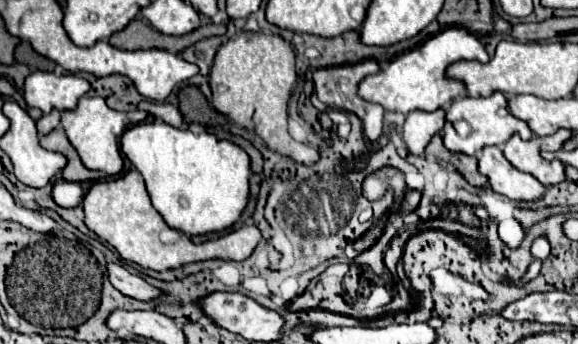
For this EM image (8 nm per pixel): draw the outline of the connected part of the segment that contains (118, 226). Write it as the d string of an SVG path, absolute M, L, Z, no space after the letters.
M129 170L119 180L93 184L93 188L85 194L83 212L85 212L87 228L93 230L101 240L111 244L123 260L135 262L143 268L151 268L157 272L163 272L169 268L181 268L185 264L211 260L211 258L245 260L251 256L251 252L261 240L261 232L257 226L243 226L239 230L233 230L215 240L207 240L203 244L193 244L183 232L177 232L177 240L173 244L167 244L161 238L161 234L167 232L169 226L165 224L163 216L153 208L149 194L145 190L143 176L137 170Z

